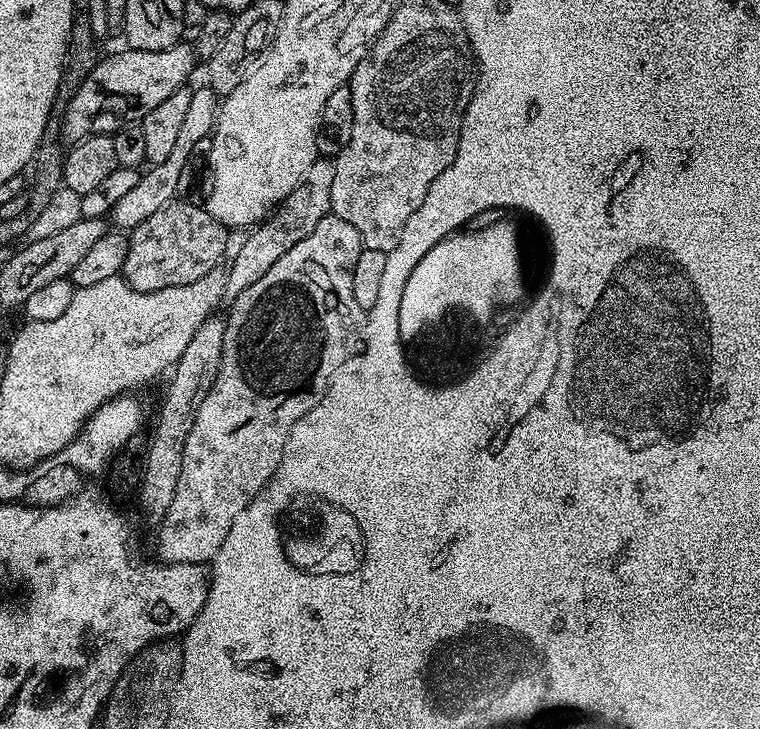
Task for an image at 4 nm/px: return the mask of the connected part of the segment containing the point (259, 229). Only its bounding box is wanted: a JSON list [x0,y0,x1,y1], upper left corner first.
[223,159,335,301]

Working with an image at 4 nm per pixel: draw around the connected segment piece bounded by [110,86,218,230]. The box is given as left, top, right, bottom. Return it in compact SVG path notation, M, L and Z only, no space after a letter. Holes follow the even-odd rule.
M211 86L196 88L190 98L190 107L184 120L178 138L174 145L174 151L167 156L166 162L158 162L151 165L140 177L138 186L133 188L112 207L110 220L117 229L131 230L138 227L150 214L155 214L157 210L162 210L162 206L171 204L177 199L178 180L181 177L182 168L186 166L187 159L190 158L194 146L202 139L211 137L218 115L218 97ZM116 223L116 224L115 224Z

